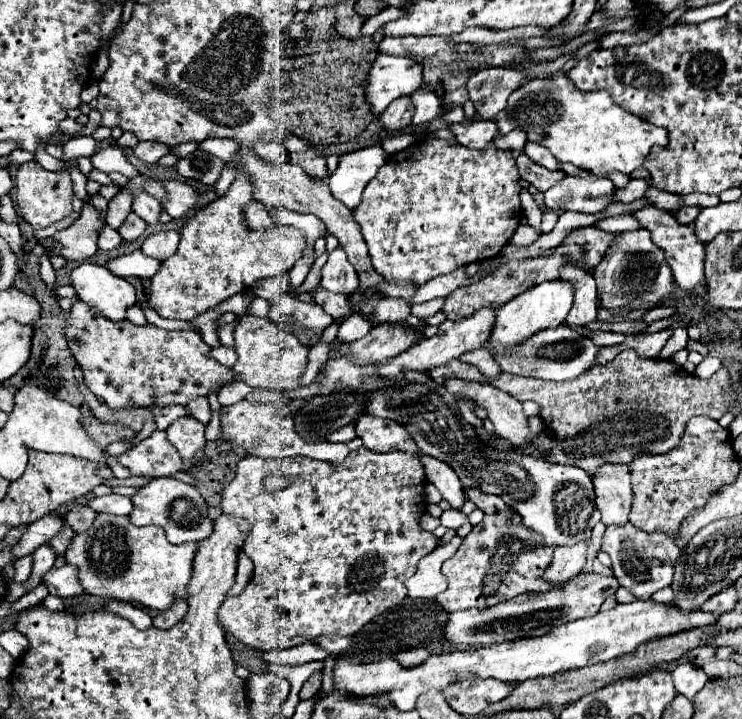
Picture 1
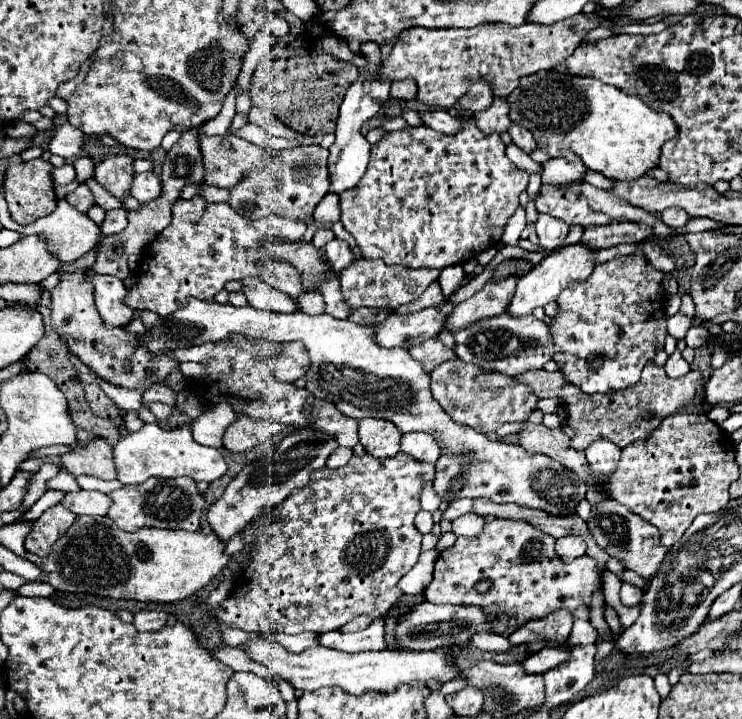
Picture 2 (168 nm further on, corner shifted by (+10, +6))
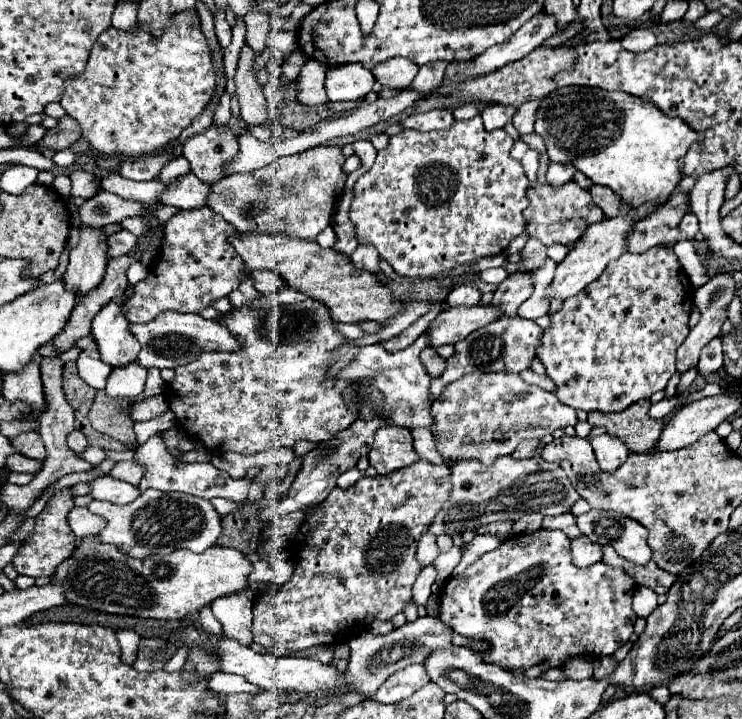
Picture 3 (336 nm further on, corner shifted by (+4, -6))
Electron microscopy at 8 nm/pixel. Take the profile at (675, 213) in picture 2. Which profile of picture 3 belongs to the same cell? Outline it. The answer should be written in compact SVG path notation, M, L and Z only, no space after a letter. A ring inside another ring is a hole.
M690 212L690 214L686 214L686 216L682 218L682 224L680 224L680 234L682 234L682 238L692 240L692 238L696 236L696 232L698 232L698 218Z

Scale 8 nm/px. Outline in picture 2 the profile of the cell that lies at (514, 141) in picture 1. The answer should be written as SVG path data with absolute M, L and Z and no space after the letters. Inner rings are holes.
M496 98L496 102L492 102L492 108L488 108L488 112L474 114L474 120L484 134L492 134L492 132L502 134L512 126L508 118L508 104L504 104L504 98Z

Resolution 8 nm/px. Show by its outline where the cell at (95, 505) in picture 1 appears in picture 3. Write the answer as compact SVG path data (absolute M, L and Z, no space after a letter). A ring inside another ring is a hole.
M72 508L68 512L68 524L72 528L72 532L78 538L86 538L86 536L94 536L98 534L104 524L100 516L94 516L92 512L88 512L88 508Z

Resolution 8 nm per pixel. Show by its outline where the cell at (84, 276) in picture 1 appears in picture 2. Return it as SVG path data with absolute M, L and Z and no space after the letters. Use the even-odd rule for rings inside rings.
M100 274L88 276L88 282L92 282L94 286L96 308L104 324L108 328L126 326L128 320L132 320L132 308L126 306L124 302L128 294L124 282L120 282L116 276L100 276Z

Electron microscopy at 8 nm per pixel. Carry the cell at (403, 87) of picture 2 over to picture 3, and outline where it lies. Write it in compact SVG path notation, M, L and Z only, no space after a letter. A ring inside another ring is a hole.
M436 60L436 62L420 66L420 72L414 78L414 82L412 82L410 88L416 90L416 92L420 92L420 94L430 94L442 82L446 66L448 66L446 60Z

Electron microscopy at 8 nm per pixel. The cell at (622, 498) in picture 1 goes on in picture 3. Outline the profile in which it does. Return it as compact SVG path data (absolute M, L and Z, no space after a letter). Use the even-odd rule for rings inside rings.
M610 434L594 436L590 440L590 444L592 444L596 460L604 472L618 470L626 462L626 456L630 454L626 442L618 436L610 436Z

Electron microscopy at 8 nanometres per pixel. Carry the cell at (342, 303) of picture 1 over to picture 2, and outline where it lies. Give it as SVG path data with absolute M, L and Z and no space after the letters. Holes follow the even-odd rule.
M274 262L270 264L262 276L260 276L266 284L270 284L272 288L286 292L288 296L300 296L304 292L302 286L302 272L296 270L294 266L290 266L288 262Z

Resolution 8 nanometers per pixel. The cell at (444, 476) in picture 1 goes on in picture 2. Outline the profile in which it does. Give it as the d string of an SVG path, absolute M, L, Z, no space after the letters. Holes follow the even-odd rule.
M412 432L412 434L404 434L402 436L402 450L412 456L418 462L426 462L426 464L436 464L440 458L440 448L438 444L432 440L432 436L422 434L422 432Z

